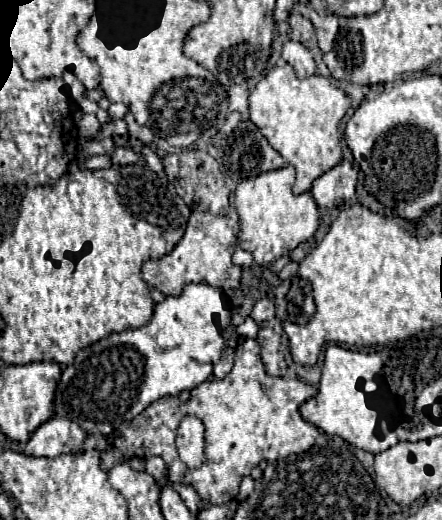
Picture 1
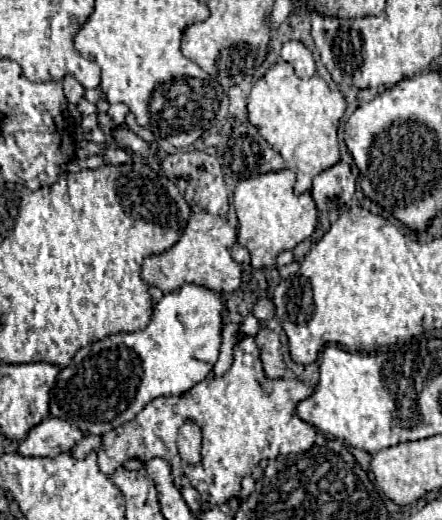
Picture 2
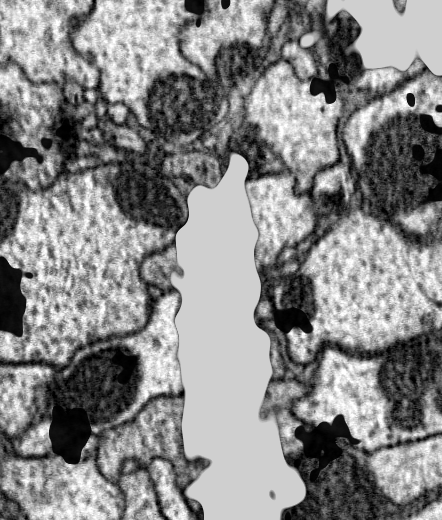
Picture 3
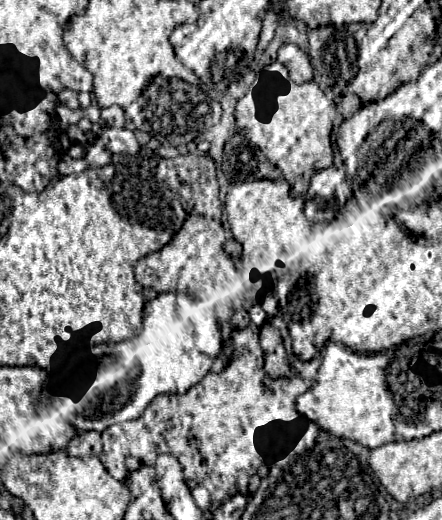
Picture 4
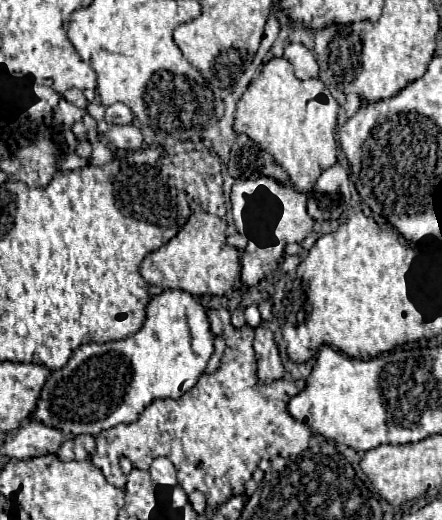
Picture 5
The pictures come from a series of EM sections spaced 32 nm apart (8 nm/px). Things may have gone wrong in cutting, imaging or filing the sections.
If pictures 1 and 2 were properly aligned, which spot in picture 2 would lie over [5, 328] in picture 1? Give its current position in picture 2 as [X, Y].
[5, 328]

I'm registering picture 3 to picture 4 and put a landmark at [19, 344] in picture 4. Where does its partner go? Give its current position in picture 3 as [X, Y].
[24, 341]

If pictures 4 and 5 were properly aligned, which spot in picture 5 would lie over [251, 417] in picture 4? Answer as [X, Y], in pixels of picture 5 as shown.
[246, 420]

